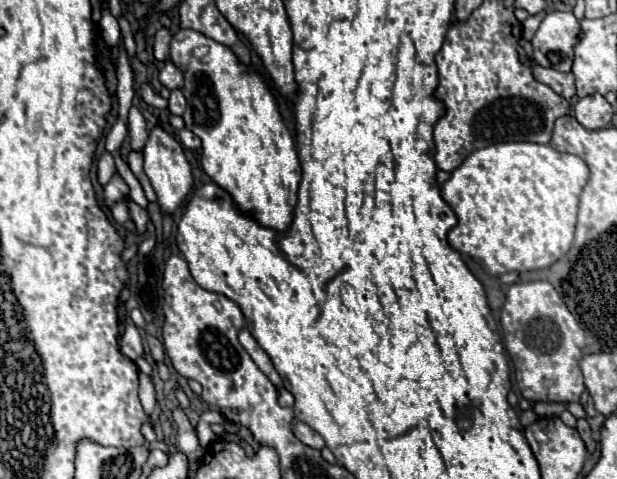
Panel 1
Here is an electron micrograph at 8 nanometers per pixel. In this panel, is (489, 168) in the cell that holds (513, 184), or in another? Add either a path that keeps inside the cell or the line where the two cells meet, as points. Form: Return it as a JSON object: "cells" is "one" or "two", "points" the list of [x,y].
{"cells":"one","points":[[508,186]]}

